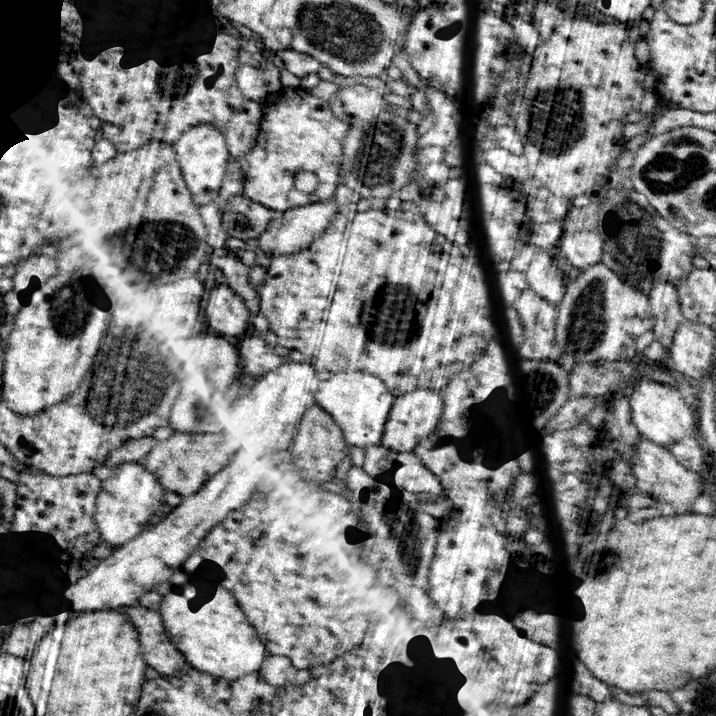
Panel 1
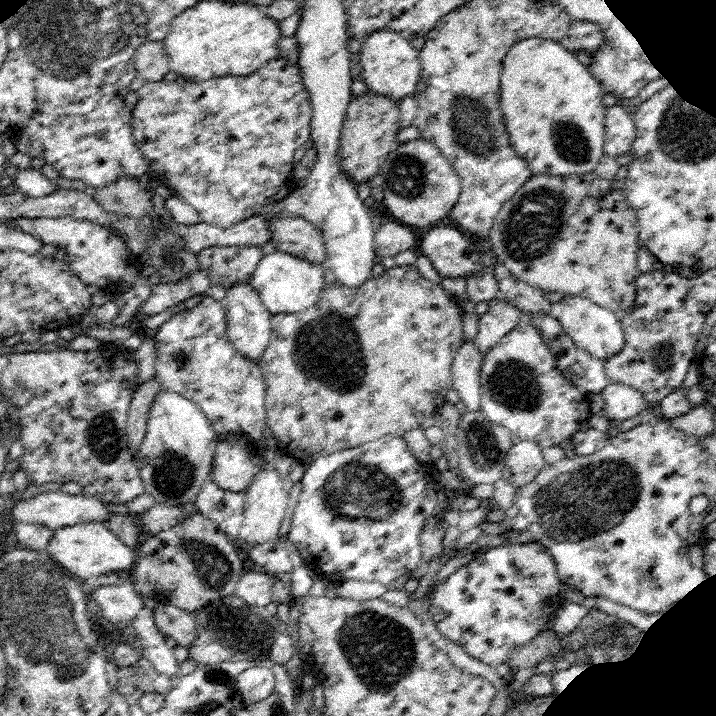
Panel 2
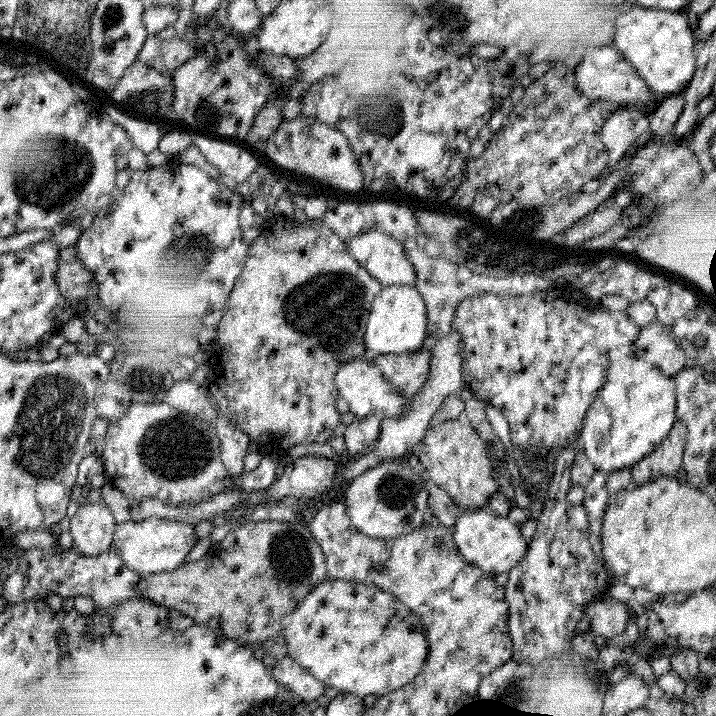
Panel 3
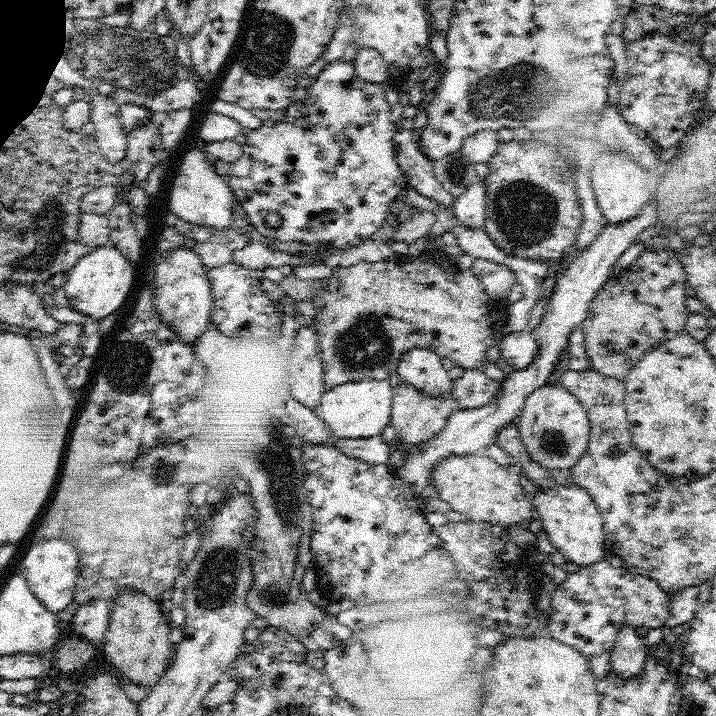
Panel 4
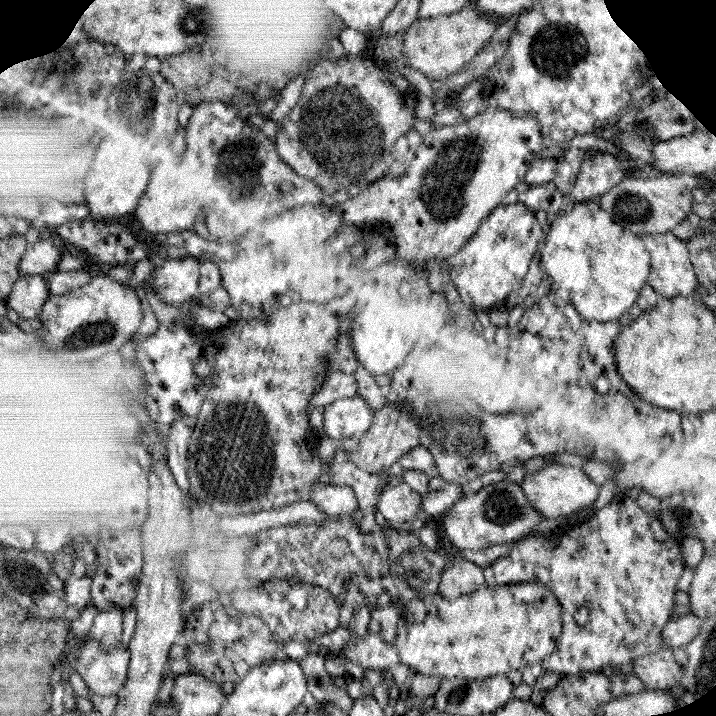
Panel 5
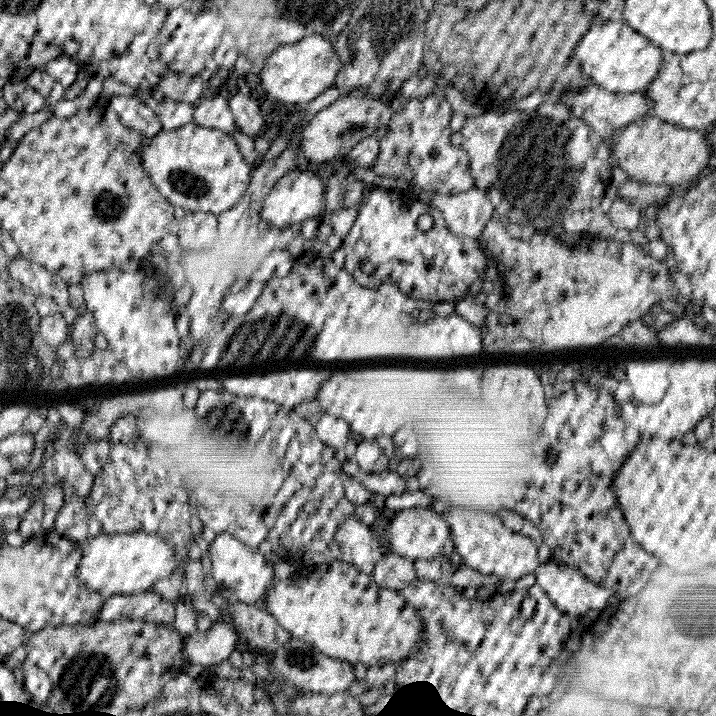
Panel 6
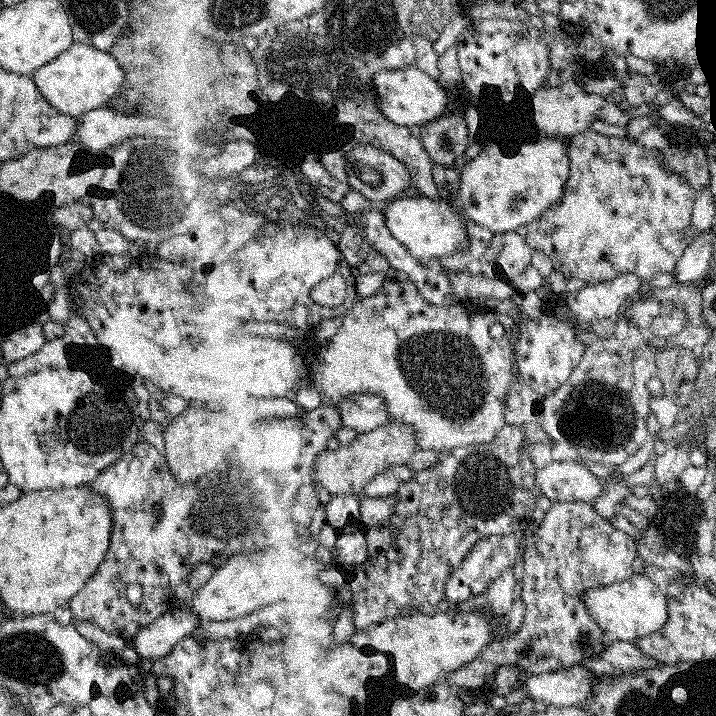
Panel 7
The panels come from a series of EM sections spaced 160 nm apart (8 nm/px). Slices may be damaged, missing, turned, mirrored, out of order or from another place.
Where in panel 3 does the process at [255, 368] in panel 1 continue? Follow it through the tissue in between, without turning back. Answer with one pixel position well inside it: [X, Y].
[360, 435]

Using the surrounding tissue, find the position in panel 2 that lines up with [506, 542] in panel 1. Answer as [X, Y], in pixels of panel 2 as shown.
[92, 300]

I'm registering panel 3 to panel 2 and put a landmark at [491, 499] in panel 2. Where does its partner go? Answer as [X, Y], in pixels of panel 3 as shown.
[104, 355]

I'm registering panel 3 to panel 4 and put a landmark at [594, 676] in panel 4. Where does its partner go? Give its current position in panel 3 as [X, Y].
[617, 581]

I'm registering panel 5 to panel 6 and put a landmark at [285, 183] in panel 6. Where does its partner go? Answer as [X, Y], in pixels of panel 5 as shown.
[149, 292]

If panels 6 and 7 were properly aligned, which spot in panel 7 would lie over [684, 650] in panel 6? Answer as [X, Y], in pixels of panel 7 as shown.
[35, 700]

